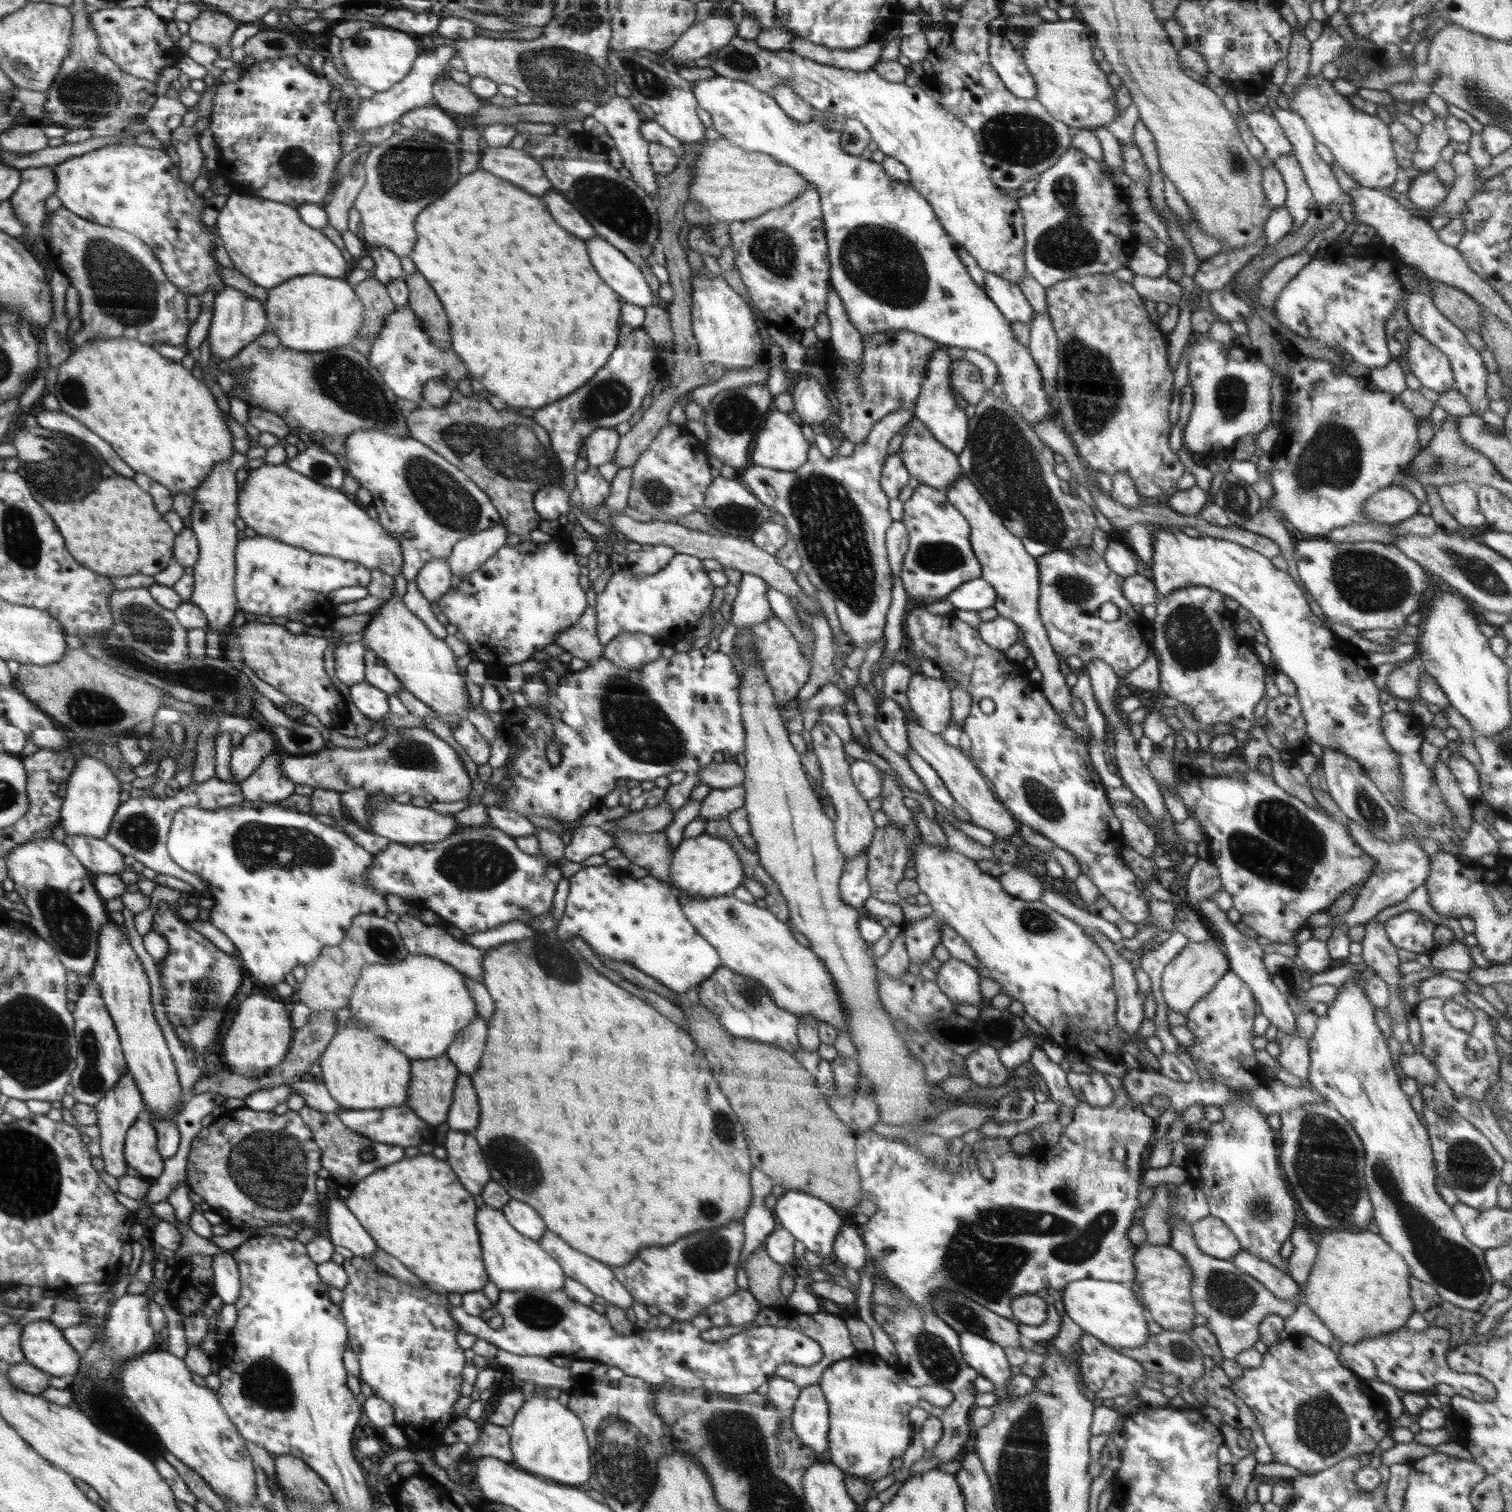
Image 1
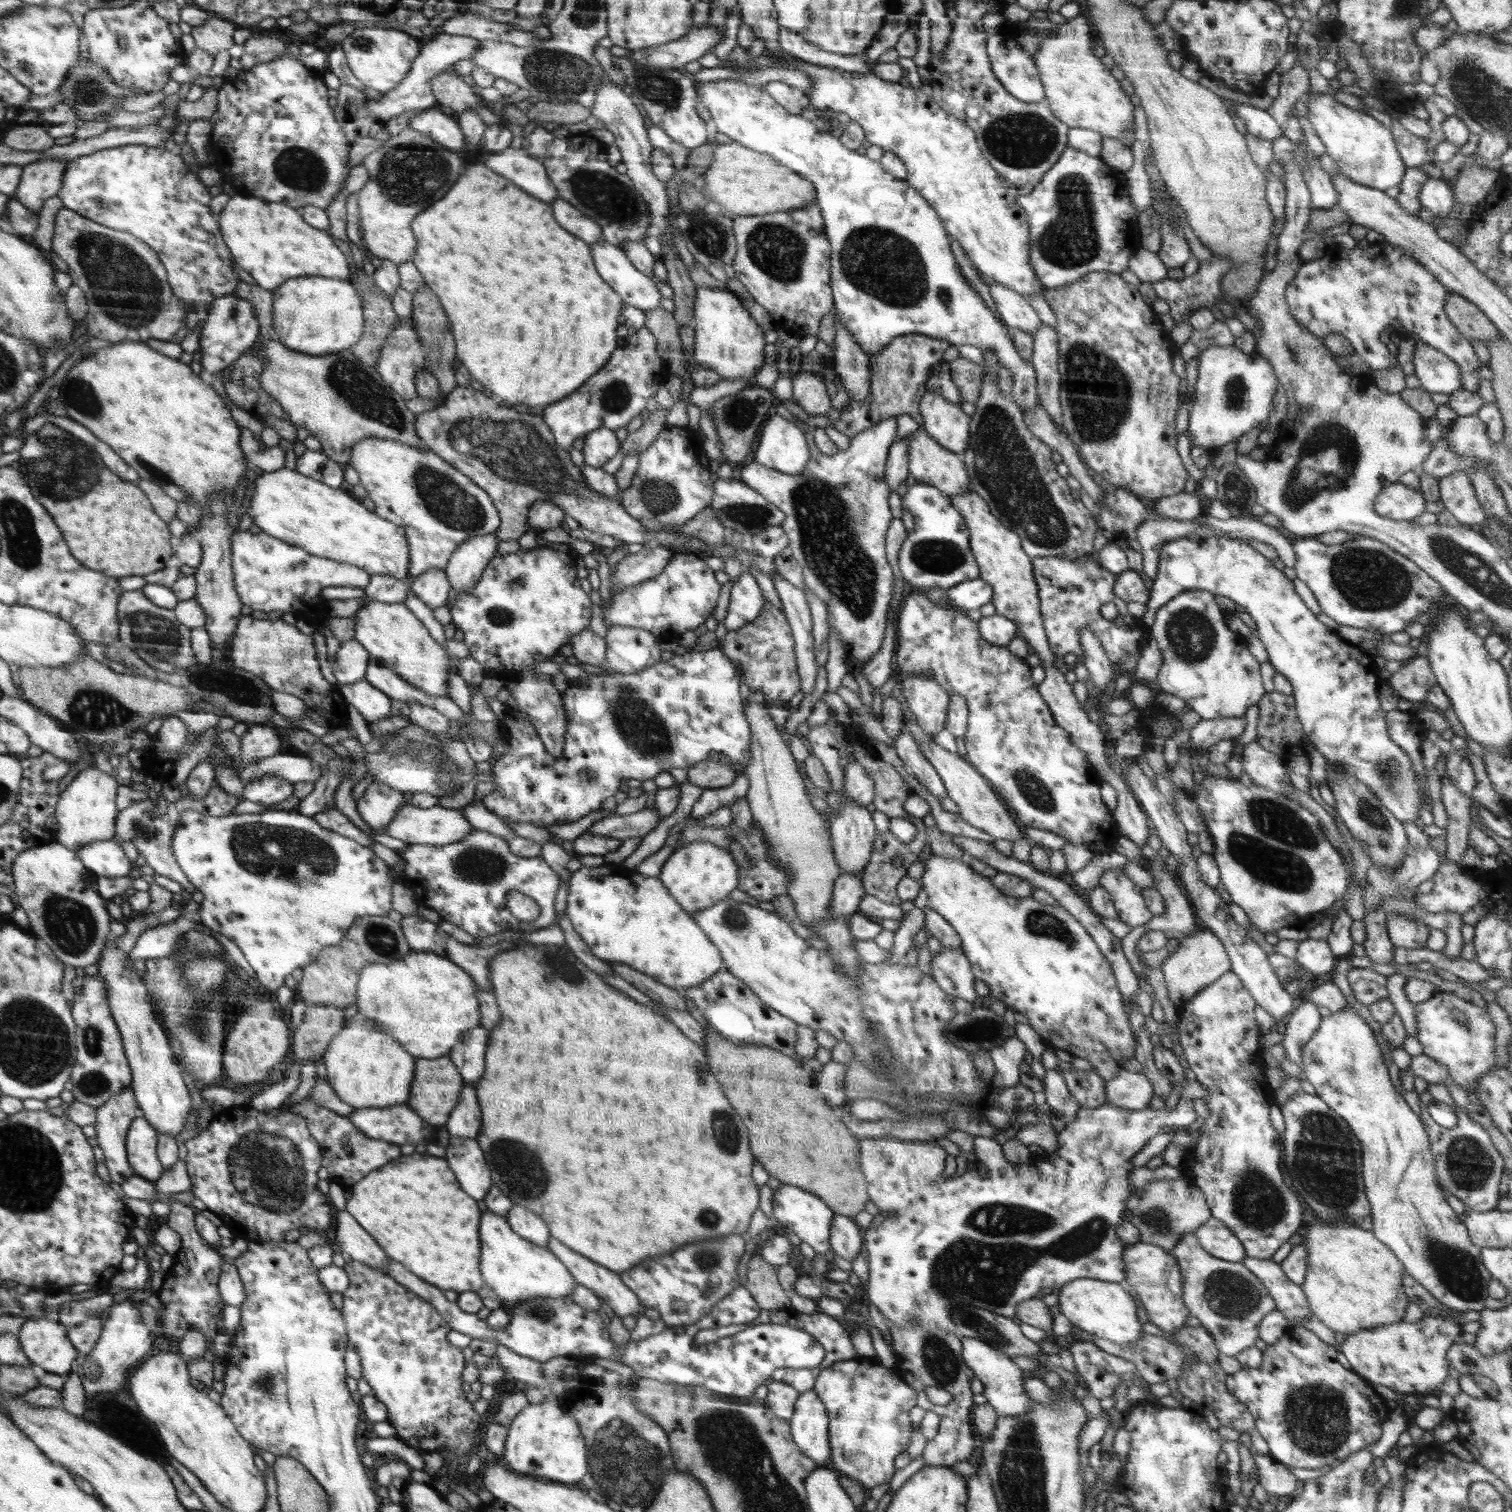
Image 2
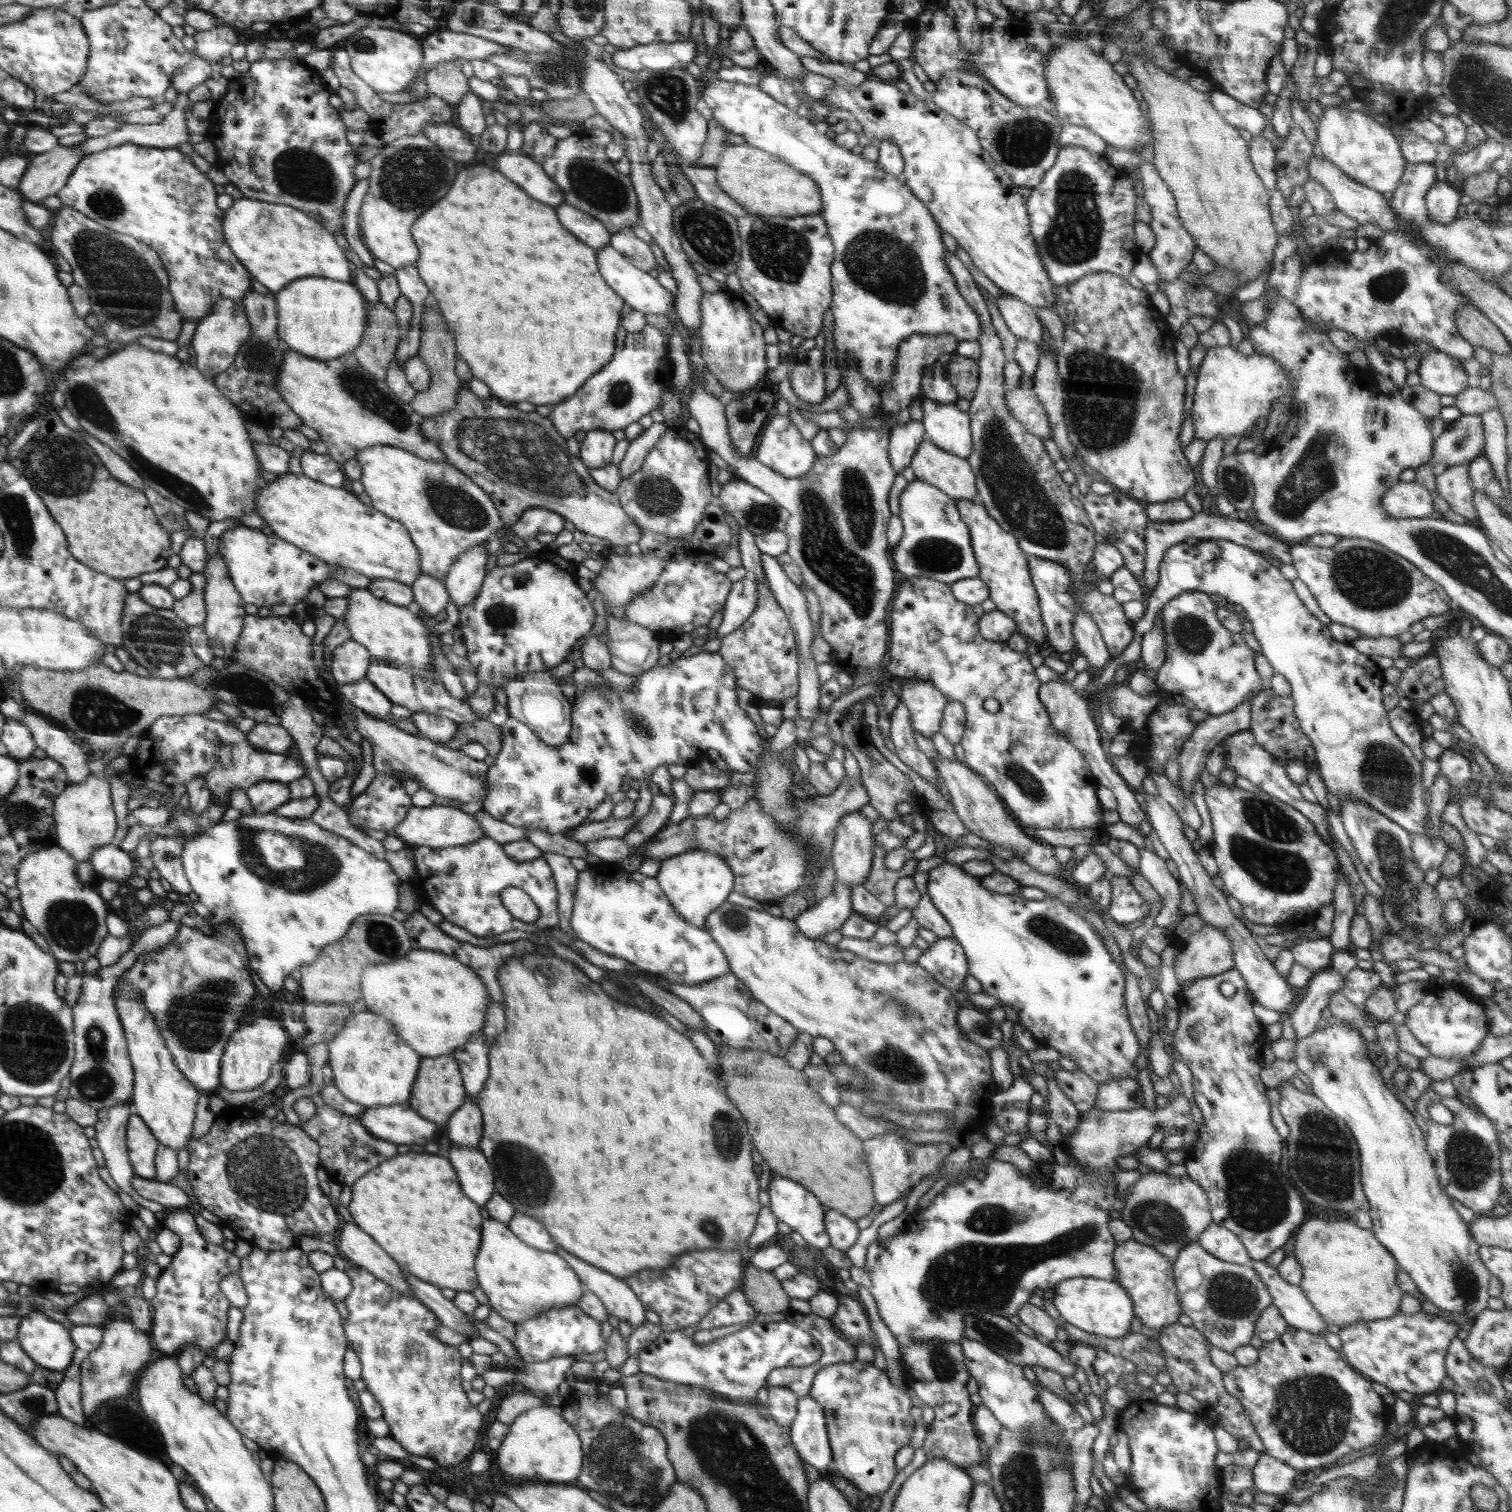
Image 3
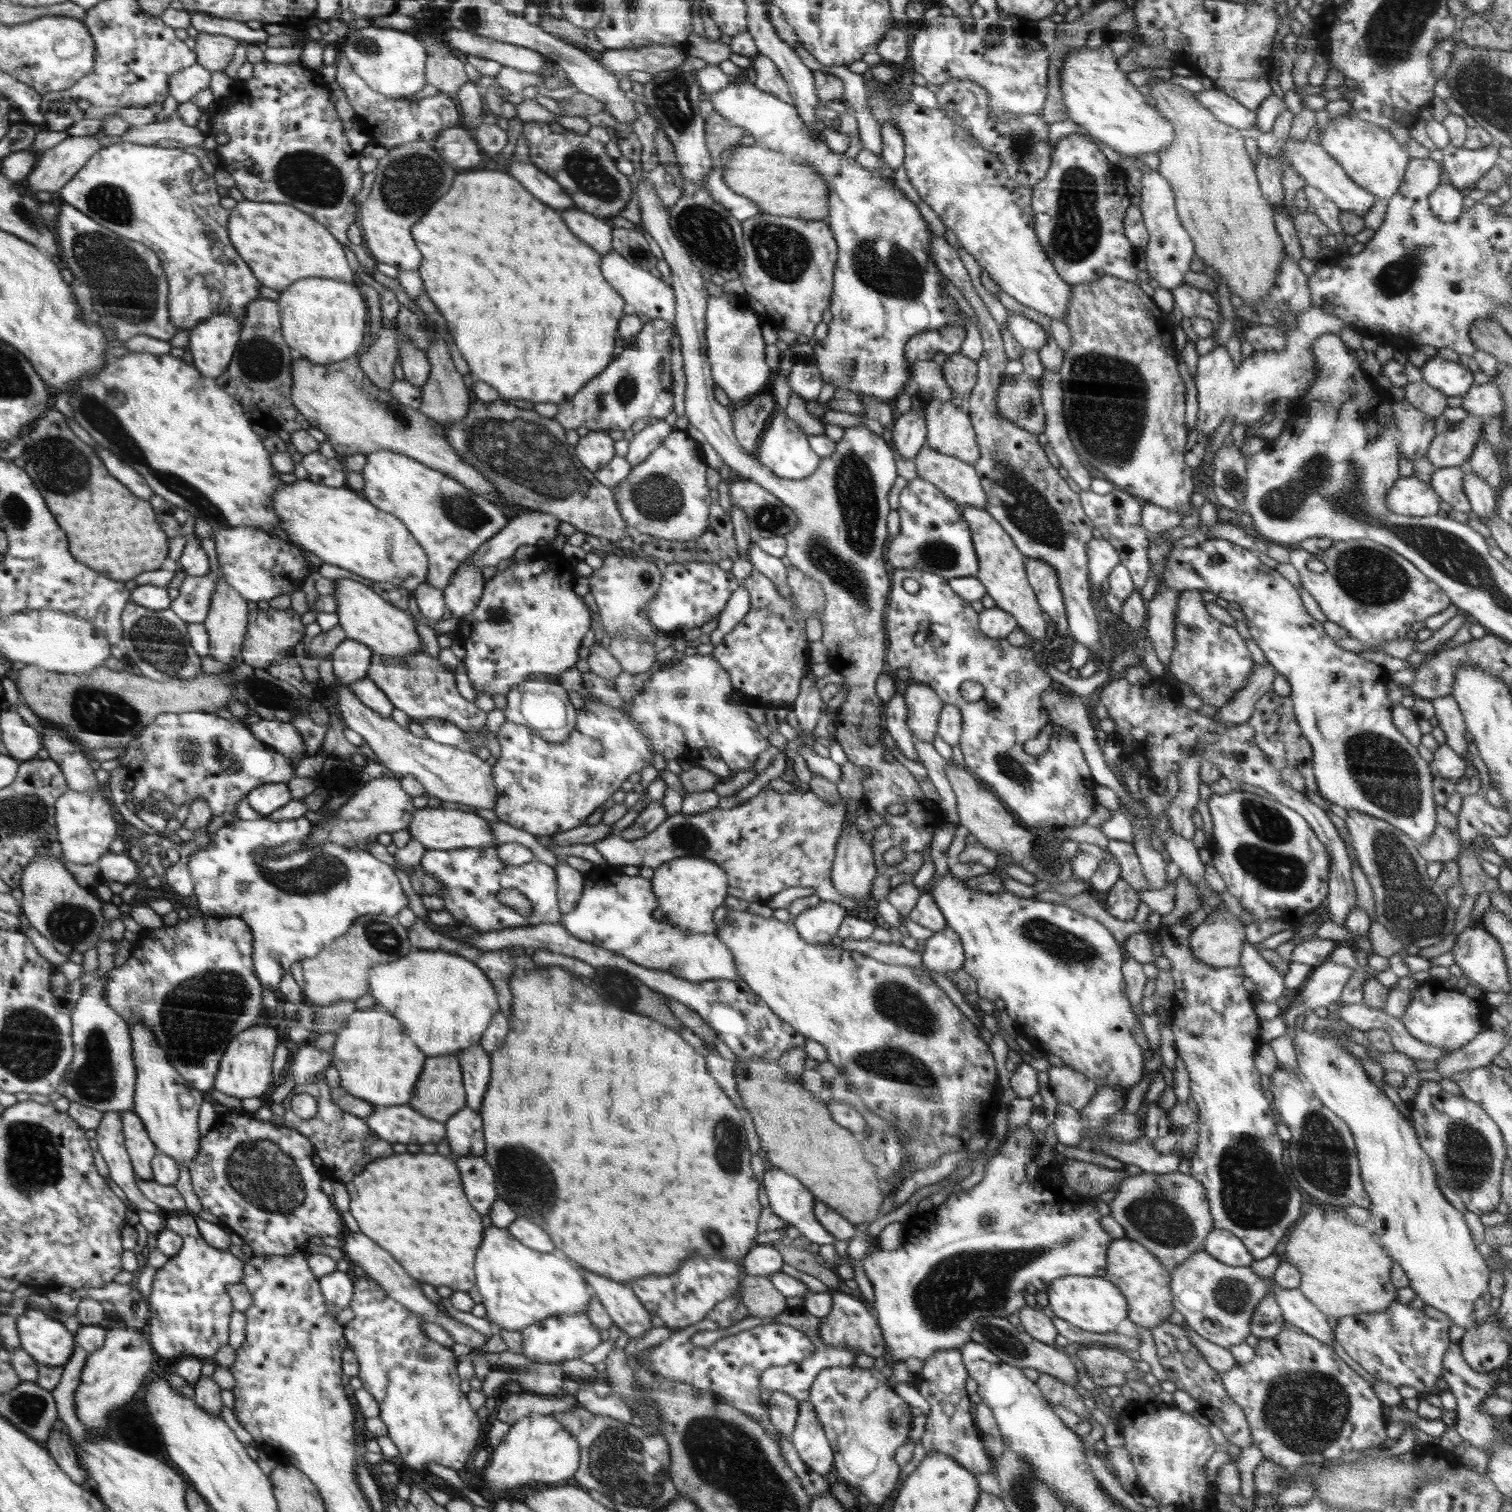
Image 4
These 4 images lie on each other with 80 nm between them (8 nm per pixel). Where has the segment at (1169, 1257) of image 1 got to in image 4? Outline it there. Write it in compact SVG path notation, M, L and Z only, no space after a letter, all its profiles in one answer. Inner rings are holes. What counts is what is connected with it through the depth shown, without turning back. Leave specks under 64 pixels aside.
M1127 1238L1113 1239L1108 1246L1107 1271L1103 1277L1115 1284L1126 1297L1127 1318L1139 1328L1154 1328L1174 1312L1170 1270L1138 1242Z

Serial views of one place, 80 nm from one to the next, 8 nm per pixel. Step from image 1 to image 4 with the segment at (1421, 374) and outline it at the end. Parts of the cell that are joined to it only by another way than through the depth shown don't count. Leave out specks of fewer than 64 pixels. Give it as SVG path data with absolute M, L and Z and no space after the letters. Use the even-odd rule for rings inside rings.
M1430 357L1421 367L1422 378L1430 386L1448 396L1463 396L1473 385L1473 373L1463 365Z

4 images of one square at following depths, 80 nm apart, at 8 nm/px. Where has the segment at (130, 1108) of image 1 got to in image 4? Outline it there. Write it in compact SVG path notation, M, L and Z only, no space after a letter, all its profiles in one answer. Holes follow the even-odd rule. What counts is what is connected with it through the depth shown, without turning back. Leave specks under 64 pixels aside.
M104 1112L96 1128L95 1139L99 1146L98 1150L109 1168L110 1178L124 1191L136 1211L158 1215L160 1206L155 1201L148 1200L139 1186L136 1186L136 1176L132 1172L131 1157L123 1132L122 1112Z

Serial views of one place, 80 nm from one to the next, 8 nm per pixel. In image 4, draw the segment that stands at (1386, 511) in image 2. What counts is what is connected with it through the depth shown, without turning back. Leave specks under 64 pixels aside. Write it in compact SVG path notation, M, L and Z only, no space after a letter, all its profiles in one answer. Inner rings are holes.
M1413 475L1409 478L1398 476L1395 484L1386 496L1386 504L1388 510L1392 510L1396 515L1430 517L1441 513L1439 508L1440 498L1432 489L1431 484L1417 480Z

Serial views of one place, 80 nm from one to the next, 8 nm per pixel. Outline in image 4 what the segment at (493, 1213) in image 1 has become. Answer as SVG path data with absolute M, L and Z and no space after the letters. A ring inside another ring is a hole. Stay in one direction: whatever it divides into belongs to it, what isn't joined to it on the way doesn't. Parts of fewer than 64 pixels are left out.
M491 1225L484 1232L482 1244L476 1252L476 1286L482 1296L482 1304L486 1308L485 1318L494 1329L520 1331L531 1324L543 1321L549 1316L582 1314L591 1303L592 1291L580 1268L563 1254L557 1252L538 1252L528 1248L522 1242L512 1237L510 1229Z

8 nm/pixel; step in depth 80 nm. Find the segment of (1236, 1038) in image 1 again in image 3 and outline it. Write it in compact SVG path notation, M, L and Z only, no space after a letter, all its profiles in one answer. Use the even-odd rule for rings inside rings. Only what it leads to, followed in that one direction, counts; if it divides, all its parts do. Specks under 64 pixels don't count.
M1228 970L1222 975L1210 976L1210 978L1194 979L1194 982L1190 984L1184 984L1180 986L1178 997L1179 1018L1178 1028L1174 1030L1174 1048L1176 1052L1180 1054L1180 1060L1190 1068L1192 1072L1192 1088L1194 1088L1194 1100L1198 1105L1198 1108L1202 1111L1202 1120L1198 1124L1198 1139L1195 1143L1192 1152L1192 1159L1186 1159L1185 1165L1190 1177L1194 1182L1197 1182L1206 1192L1209 1205L1211 1208L1211 1219L1216 1224L1227 1228L1229 1231L1235 1233L1237 1238L1242 1242L1246 1248L1249 1257L1253 1260L1265 1260L1270 1256L1272 1252L1282 1248L1284 1244L1292 1236L1294 1232L1304 1220L1304 1198L1300 1195L1299 1190L1294 1186L1292 1182L1288 1182L1285 1176L1280 1171L1280 1160L1282 1160L1282 1141L1283 1138L1276 1131L1276 1128L1272 1125L1272 1115L1270 1109L1270 1102L1266 1096L1267 1088L1260 1080L1261 1066L1257 1061L1257 1054L1260 1049L1266 1044L1266 1034L1264 1033L1264 1027L1258 1023L1256 1015L1254 1015L1253 1008L1256 1004L1253 996L1249 994L1246 982L1241 978L1238 970ZM1224 982L1228 982L1236 987L1234 996L1226 998L1220 990L1220 985Z

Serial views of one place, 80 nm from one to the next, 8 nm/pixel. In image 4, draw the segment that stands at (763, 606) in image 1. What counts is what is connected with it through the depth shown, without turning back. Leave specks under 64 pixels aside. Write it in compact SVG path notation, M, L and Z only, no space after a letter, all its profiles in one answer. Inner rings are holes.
M741 584L728 599L724 610L718 618L718 627L710 634L713 646L723 642L724 636L730 634L738 627L751 611L750 593Z

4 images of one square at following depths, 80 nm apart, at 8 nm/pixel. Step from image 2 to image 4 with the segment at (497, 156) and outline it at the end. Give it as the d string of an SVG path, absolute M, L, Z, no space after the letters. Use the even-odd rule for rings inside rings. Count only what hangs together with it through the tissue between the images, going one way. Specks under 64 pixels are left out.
M513 157L509 158L510 174L516 176L536 196L538 200L544 200L544 204L552 204L552 208L568 210L575 208L575 200L568 196L567 191L555 178L548 176L537 165L525 161L517 161Z

